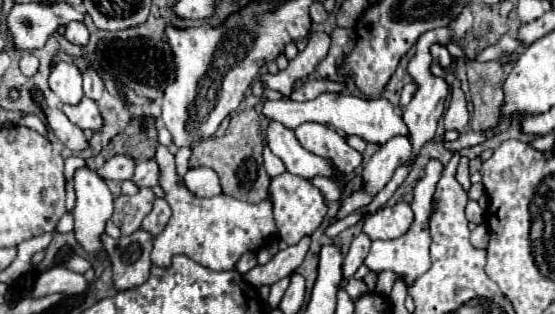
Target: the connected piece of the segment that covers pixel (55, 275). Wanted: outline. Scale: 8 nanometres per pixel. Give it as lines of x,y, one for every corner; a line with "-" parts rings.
55,266
37,278
31,296
41,298
55,292
71,296
71,294
83,294
85,290
87,290
87,280
83,278
83,274
71,272
65,266

